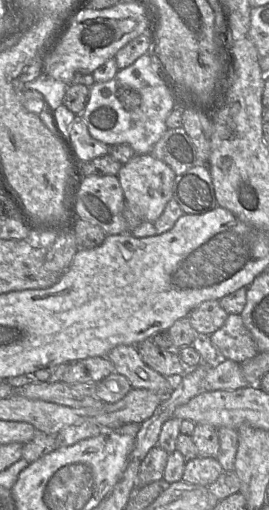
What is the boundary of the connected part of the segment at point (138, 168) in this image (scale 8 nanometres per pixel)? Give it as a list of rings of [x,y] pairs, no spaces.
[[[151,154],[136,155],[124,164],[117,175],[123,190],[125,205],[142,222],[154,223],[173,198],[176,174],[163,161]]]

